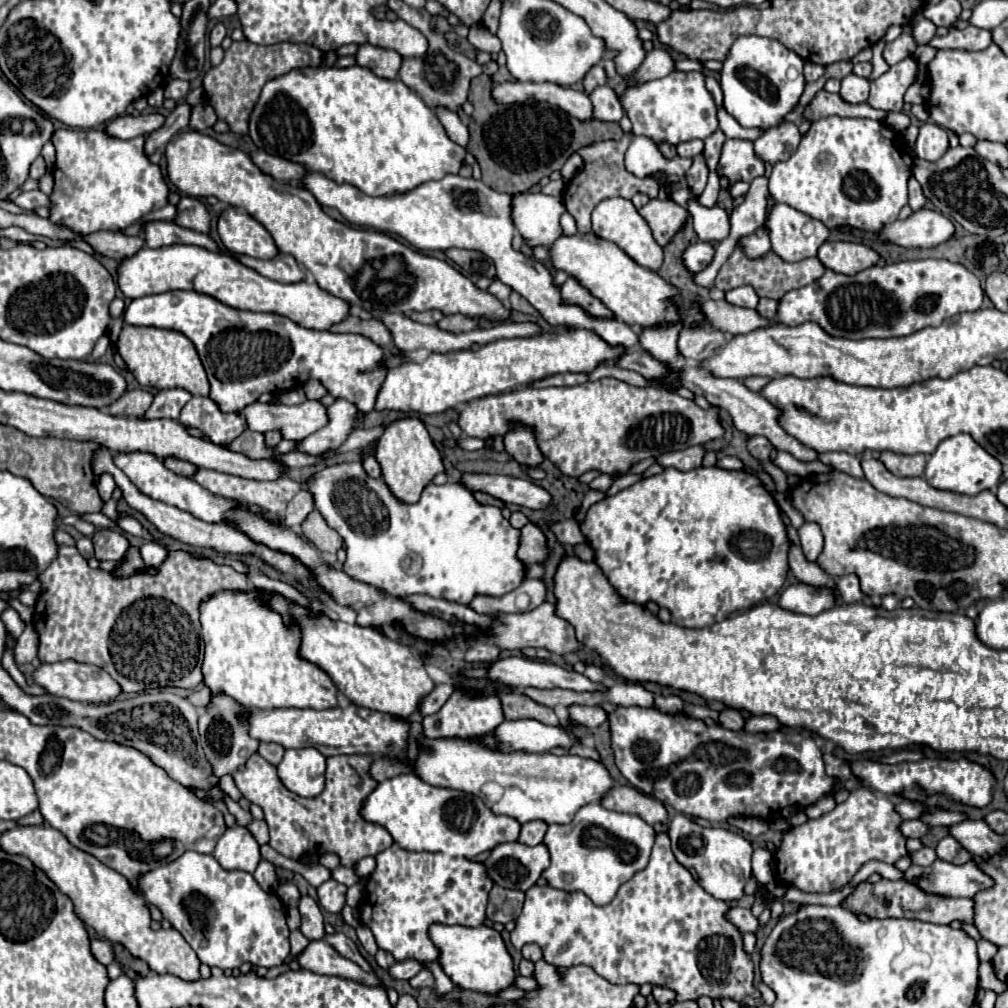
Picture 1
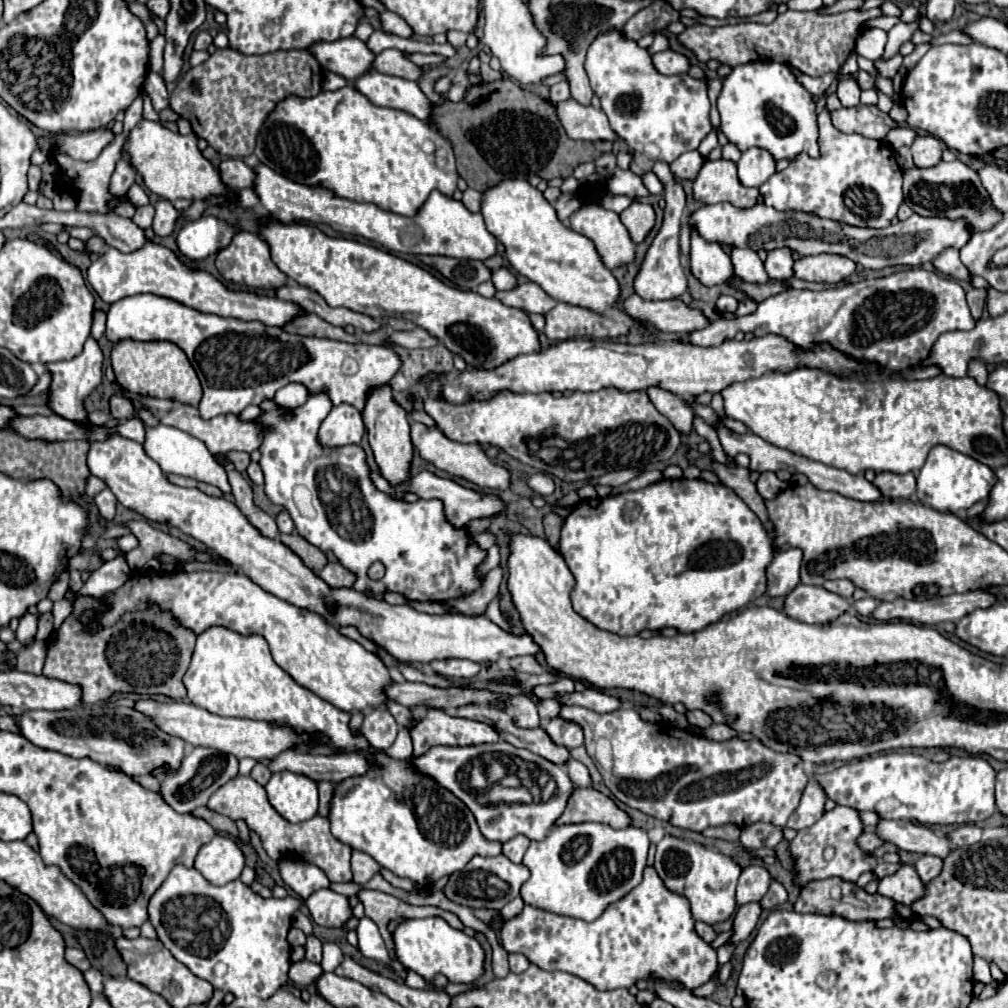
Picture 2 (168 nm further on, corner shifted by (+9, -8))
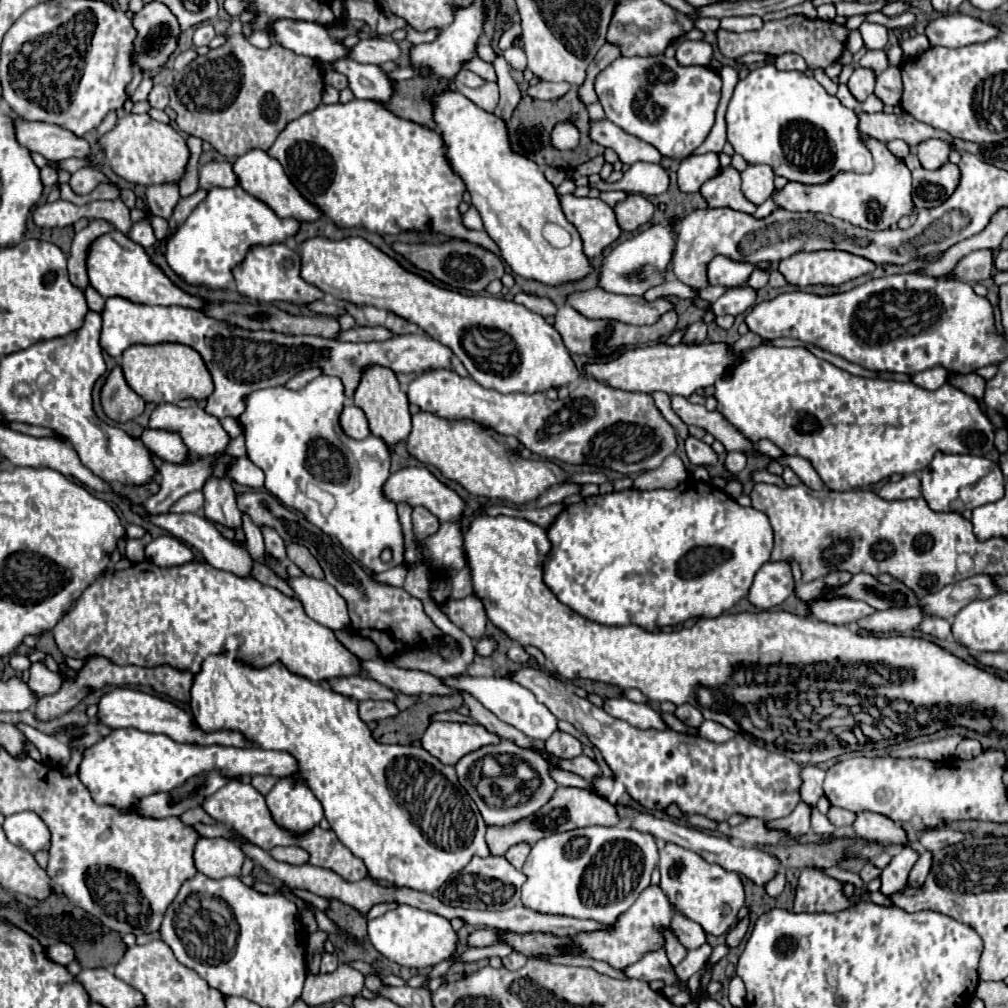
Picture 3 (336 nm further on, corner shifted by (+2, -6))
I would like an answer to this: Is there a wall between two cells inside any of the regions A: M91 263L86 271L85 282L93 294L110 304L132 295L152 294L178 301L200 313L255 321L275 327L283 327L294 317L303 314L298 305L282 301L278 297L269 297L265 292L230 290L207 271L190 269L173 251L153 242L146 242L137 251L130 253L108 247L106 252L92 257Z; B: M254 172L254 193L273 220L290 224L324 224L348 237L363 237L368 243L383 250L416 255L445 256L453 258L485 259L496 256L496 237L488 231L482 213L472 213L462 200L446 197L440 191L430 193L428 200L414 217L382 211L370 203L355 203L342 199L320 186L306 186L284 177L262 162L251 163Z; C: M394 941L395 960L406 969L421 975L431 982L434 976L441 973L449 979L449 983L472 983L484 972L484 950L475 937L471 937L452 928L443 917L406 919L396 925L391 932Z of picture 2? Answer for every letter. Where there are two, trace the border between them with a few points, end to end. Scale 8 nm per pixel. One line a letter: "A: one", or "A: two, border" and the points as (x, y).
A: one
B: one
C: one

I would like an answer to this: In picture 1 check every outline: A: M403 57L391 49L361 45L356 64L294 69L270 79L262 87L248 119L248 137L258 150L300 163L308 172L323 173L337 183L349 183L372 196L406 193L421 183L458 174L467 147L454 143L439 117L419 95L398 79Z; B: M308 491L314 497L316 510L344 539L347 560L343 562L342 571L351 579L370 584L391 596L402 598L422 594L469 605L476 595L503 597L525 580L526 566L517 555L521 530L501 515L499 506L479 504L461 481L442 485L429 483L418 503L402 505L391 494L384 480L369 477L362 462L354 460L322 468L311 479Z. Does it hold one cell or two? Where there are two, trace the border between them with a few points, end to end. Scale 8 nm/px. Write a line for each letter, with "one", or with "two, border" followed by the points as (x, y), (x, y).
A: two, border (356, 64), (372, 70), (383, 78), (397, 78)
B: one

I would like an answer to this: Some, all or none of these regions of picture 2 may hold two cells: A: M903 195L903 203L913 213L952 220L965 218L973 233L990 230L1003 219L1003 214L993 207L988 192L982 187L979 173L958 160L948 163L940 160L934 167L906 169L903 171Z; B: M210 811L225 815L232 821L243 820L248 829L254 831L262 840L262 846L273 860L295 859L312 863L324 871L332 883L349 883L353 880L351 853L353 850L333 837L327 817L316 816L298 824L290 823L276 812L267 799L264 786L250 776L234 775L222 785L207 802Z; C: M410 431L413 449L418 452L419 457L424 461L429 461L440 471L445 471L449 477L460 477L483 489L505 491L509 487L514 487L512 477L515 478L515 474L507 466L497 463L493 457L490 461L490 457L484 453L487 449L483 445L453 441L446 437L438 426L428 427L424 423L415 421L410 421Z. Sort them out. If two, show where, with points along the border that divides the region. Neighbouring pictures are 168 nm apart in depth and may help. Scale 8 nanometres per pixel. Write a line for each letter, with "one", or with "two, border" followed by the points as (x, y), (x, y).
A: one
B: one
C: one

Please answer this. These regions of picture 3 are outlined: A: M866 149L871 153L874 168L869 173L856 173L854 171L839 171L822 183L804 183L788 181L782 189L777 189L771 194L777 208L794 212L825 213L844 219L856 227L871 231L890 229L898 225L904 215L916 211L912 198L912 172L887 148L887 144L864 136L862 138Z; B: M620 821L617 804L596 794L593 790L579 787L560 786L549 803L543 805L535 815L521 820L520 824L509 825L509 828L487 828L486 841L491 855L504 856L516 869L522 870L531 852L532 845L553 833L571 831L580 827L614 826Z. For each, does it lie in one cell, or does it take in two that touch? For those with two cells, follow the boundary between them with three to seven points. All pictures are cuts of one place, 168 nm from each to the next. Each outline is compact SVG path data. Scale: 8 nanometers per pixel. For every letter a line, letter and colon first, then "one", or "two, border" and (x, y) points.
A: one
B: two, border (531, 845), (528, 842), (517, 842), (504, 855)

